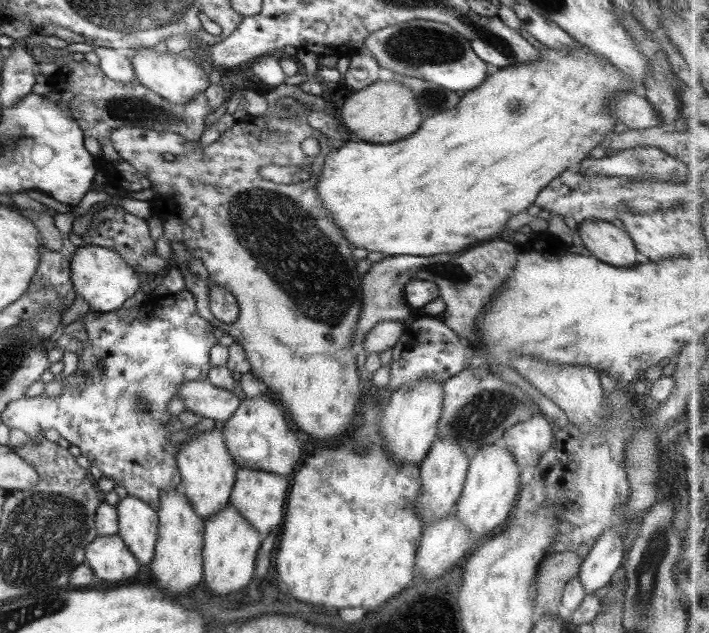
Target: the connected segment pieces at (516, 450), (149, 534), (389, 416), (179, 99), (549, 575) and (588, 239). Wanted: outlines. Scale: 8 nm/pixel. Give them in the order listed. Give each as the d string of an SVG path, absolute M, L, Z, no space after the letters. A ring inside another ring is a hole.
M538 414L523 419L502 436L500 444L514 455L521 468L539 464L539 458L552 447L555 431L552 421Z
M130 495L120 499L115 507L119 518L118 536L141 565L150 564L158 539L158 513L146 502Z
M422 377L405 387L397 388L390 396L390 404L382 414L380 434L385 440L386 458L398 464L420 466L432 443L437 440L438 423L444 399L443 382Z
M140 48L136 49L136 54L132 56L130 63L132 63L135 78L140 81L140 84L174 104L184 104L191 101L195 94L204 93L211 84L208 79L208 69L196 64L189 57L183 58L182 54L179 53L160 54L154 48Z
M574 550L545 556L537 574L537 615L558 617L558 606L561 604L566 583L579 576L582 563L583 560Z
M586 219L577 230L584 246L606 264L628 268L641 260L630 235L610 221Z

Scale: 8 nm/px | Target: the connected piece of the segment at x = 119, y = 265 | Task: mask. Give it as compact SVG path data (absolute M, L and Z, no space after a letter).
M84 243L78 247L70 261L71 281L75 292L88 302L92 311L107 313L118 310L140 289L139 272L115 250Z

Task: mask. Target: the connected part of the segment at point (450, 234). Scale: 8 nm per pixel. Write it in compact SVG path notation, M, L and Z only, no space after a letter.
M546 46L540 47L537 51L540 52L540 58L536 62L508 66L488 75L484 82L480 83L480 86L474 90L466 91L454 108L423 119L418 130L402 140L391 143L369 143L353 139L339 143L330 154L327 154L316 192L320 194L324 206L332 212L334 222L338 226L342 226L344 236L350 240L350 244L356 244L356 248L364 248L370 252L382 252L388 257L400 255L432 256L444 254L444 252L458 252L464 247L466 248L466 232L468 232L470 244L480 242L480 240L490 240L506 226L506 222L512 216L516 216L516 214L534 205L538 193L546 188L551 180L566 170L577 169L580 162L590 156L590 152L599 146L607 134L614 131L617 125L617 116L609 109L609 104L615 102L615 96L621 94L623 90L634 92L634 89L640 84L635 83L632 77L620 72L606 58L594 54L593 50L584 46L580 46L579 51L574 51L574 54L572 51L559 51Z

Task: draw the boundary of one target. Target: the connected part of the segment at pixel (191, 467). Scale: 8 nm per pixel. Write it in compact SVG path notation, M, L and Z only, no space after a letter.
M221 425L194 435L177 446L176 463L181 474L178 489L188 497L199 516L206 520L229 503L239 468L227 449Z

